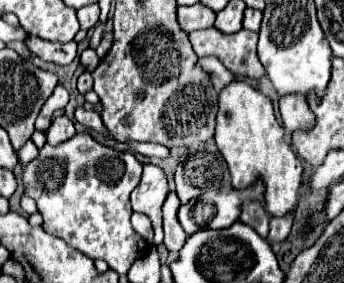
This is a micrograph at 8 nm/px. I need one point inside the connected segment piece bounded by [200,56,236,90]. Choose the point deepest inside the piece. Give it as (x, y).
(220, 75)

